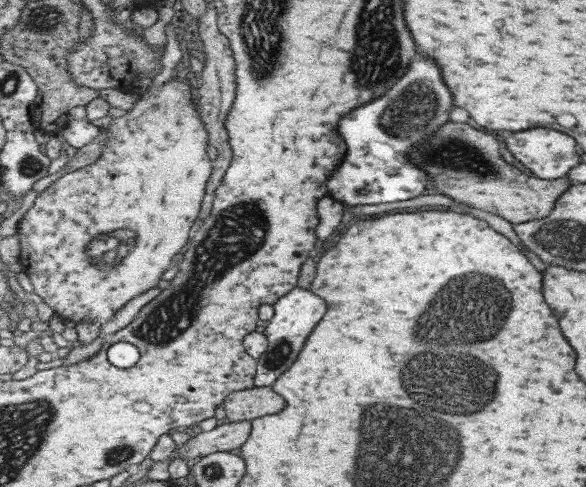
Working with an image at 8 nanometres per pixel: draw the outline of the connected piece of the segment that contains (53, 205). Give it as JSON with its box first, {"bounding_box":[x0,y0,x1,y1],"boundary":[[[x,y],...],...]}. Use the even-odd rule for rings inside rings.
{"bounding_box":[18,74,214,324],"boundary":[[[174,74],[171,80],[158,88],[152,87],[144,93],[139,92],[138,99],[131,110],[125,112],[123,116],[113,118],[113,122],[106,129],[102,129],[102,132],[109,131],[109,138],[102,147],[101,155],[95,161],[91,161],[89,166],[64,174],[40,192],[34,205],[19,221],[18,230],[21,233],[22,253],[18,262],[22,265],[22,271],[31,280],[34,292],[62,319],[67,317],[74,323],[100,322],[102,324],[110,321],[112,315],[116,315],[116,311],[120,311],[128,301],[134,301],[141,293],[156,288],[158,281],[164,279],[162,275],[170,267],[170,263],[174,263],[172,259],[186,249],[184,245],[190,239],[192,225],[198,219],[198,213],[202,209],[214,171],[213,161],[210,161],[210,155],[208,155],[208,145],[211,145],[210,134],[199,112],[196,91],[197,88],[188,83],[187,76],[178,77]]]}

